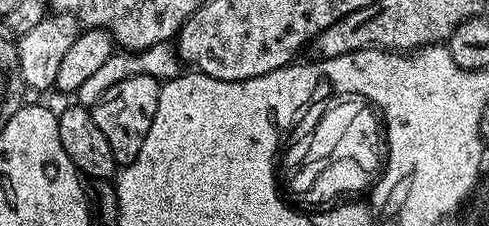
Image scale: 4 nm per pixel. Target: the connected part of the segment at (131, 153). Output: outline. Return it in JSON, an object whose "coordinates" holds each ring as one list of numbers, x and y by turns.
{"coordinates":[[130,75,120,83,114,83,102,93,90,108,94,116,94,124,106,136,110,144,110,152,114,152,117,167,129,166,142,152,142,144,146,141,146,132,150,132,150,124,154,124,154,112,158,112,158,96,162,82,149,75]]}

